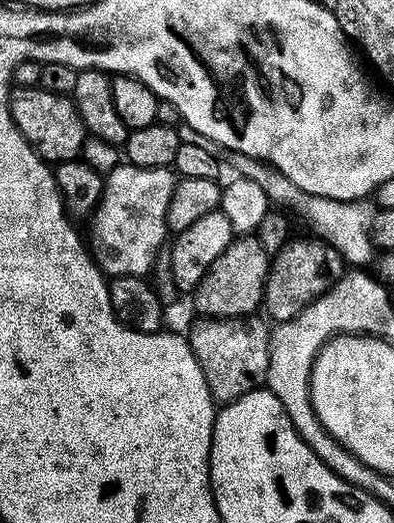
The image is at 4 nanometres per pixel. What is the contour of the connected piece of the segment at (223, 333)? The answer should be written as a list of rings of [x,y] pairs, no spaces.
[[[248,315],[199,319],[199,322],[192,327],[191,333],[189,332],[191,350],[216,402],[236,401],[247,392],[253,392],[264,384],[269,367],[270,341],[268,322],[260,317]]]

